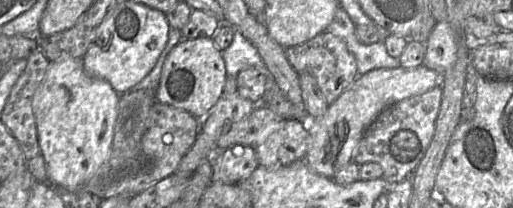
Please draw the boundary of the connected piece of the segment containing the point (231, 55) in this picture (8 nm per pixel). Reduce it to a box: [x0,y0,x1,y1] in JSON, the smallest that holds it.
[222,28,269,77]

